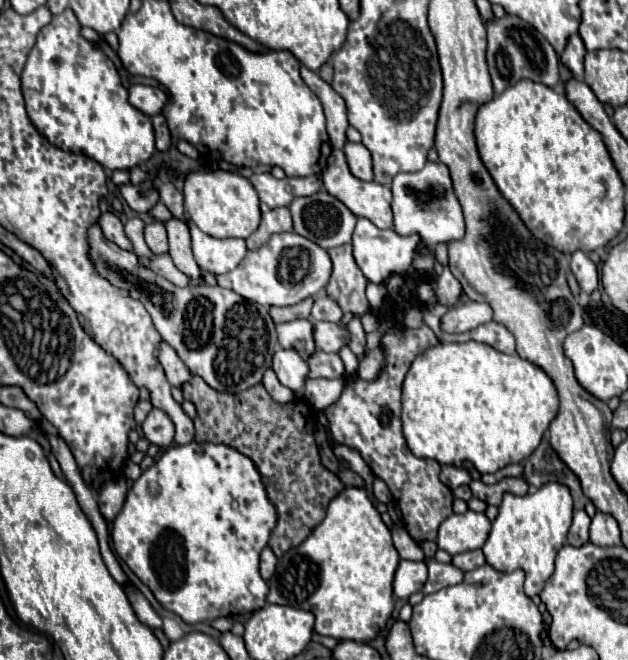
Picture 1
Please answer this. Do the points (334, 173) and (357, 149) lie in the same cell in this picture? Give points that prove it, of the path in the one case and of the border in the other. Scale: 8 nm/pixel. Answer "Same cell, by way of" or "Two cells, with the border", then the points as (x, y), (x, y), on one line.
Two cells, with the border (343, 149), (353, 176), (365, 182), (374, 181)

